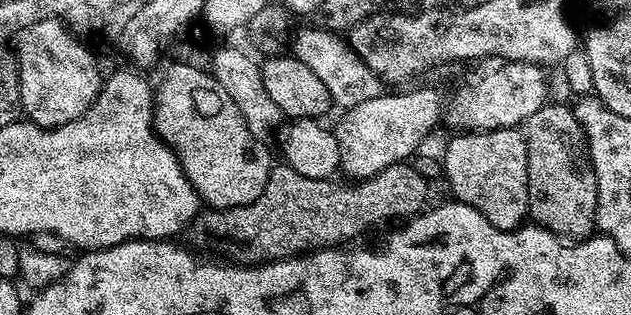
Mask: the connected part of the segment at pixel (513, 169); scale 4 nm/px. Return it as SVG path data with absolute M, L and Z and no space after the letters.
M496 128L487 132L459 131L446 144L446 153L442 156L442 168L446 171L446 180L450 183L453 199L472 206L484 214L492 226L500 230L513 232L523 227L530 207L528 206L528 150L526 137L518 128Z

